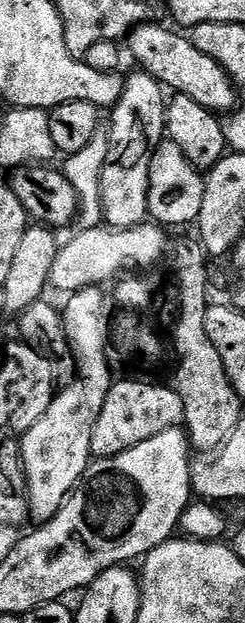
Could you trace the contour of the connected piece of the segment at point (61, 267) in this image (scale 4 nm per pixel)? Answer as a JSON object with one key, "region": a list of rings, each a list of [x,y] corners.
{"region":[[[150,221],[125,229],[101,225],[87,231],[79,230],[72,241],[59,246],[56,261],[52,261],[49,286],[58,291],[73,293],[83,291],[86,287],[106,285],[109,279],[116,278],[122,270],[134,271],[137,267],[154,266],[157,268],[163,262],[164,252],[168,247],[165,234],[167,232],[161,226]]]}

